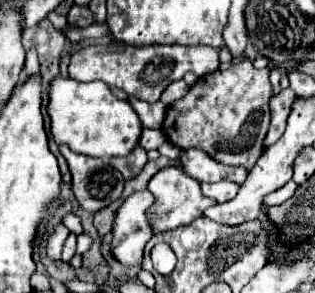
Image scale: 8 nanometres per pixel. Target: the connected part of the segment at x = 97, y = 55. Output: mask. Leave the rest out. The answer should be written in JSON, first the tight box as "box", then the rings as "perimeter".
{"box":[68,45,226,103],"perimeter":[[[94,45],[80,49],[72,55],[68,73],[76,81],[104,81],[114,85],[128,95],[134,95],[142,101],[154,103],[160,99],[160,93],[176,79],[182,79],[188,71],[198,77],[208,75],[219,68],[219,54],[226,45],[214,48],[206,45],[182,47],[182,45],[154,45],[154,47],[124,47],[124,45]]]}

